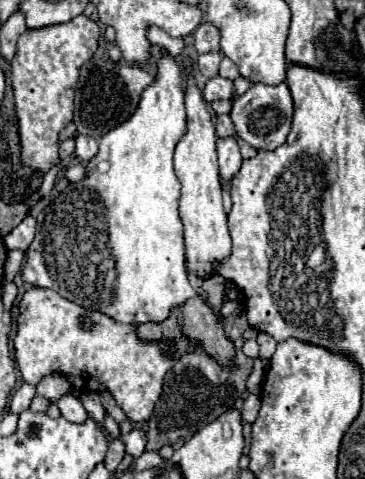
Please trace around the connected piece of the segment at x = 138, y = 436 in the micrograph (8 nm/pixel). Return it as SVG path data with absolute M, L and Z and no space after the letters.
M132 430L128 434L122 436L124 438L124 444L126 444L126 454L138 458L144 450L146 450L146 432L144 430Z

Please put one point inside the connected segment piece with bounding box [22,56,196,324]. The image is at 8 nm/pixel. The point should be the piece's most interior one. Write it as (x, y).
(119, 248)

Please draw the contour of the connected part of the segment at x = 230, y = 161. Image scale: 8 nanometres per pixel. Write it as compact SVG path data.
M234 136L218 138L216 150L218 150L218 162L220 162L220 176L222 176L224 182L230 182L232 176L240 170L240 164L242 164L238 142L236 142Z

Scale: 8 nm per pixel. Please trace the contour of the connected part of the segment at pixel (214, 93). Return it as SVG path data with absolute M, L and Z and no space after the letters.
M222 76L208 80L206 86L204 86L204 100L208 104L214 102L214 100L220 100L220 98L232 100L232 94L234 94L234 82L228 80L228 78L222 78Z

